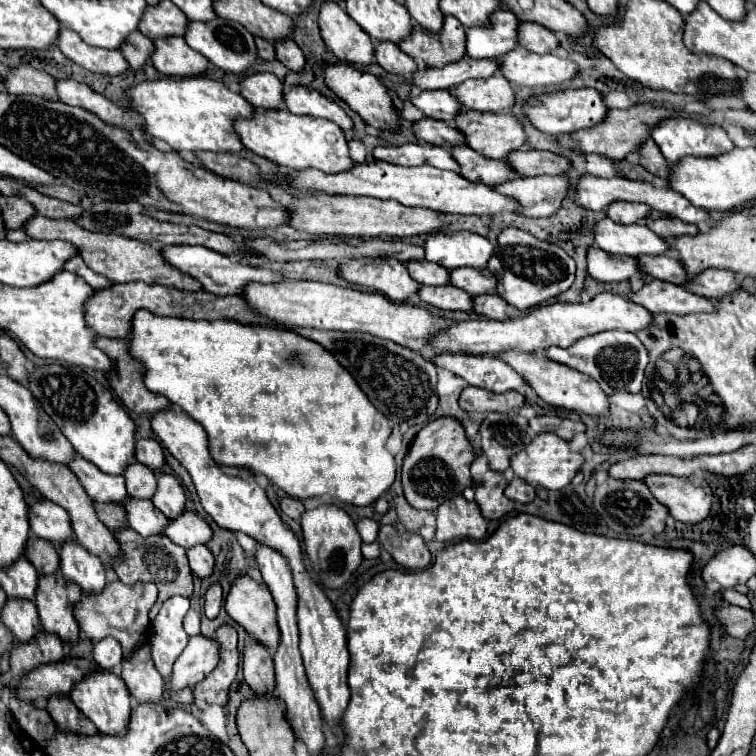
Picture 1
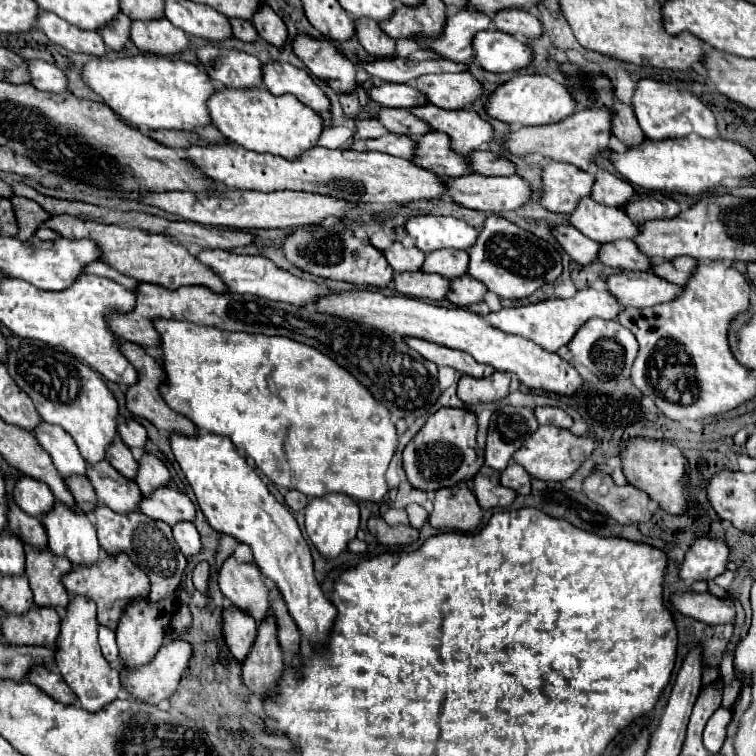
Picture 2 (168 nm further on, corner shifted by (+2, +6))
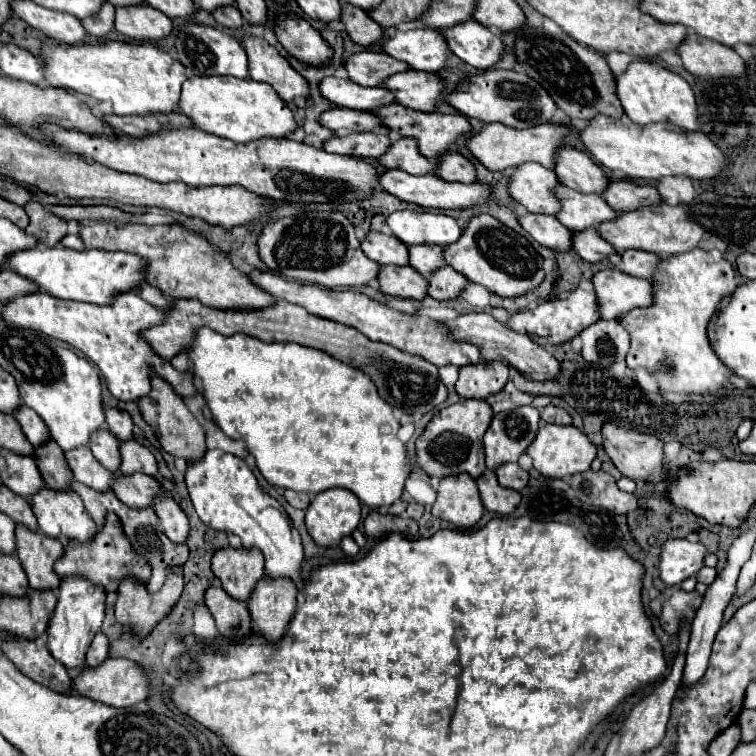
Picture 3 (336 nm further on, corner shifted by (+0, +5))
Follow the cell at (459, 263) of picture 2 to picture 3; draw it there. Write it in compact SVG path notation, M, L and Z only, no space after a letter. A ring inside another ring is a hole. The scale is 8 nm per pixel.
M409 245L409 265L423 277L429 277L435 269L443 267L443 247L439 245Z

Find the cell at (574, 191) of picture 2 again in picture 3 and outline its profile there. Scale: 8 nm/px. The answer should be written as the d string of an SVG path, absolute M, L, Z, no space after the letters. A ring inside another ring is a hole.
M523 163L507 179L509 197L521 203L529 213L555 215L555 209L559 209L559 201L551 197L555 185L555 173L539 163Z

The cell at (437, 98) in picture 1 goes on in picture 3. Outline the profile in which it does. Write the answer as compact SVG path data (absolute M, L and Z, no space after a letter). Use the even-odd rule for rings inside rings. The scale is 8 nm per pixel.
M323 77L319 81L321 97L337 107L349 107L357 111L371 111L379 105L393 103L391 91L383 87L361 87L353 81L339 77Z

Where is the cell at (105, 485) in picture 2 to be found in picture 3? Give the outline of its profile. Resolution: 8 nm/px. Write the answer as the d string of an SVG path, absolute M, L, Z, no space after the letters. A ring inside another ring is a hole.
M89 447L69 449L69 451L65 451L65 459L67 459L67 465L73 471L73 477L77 481L81 481L97 491L111 489L113 473L109 469L105 469L103 465L99 465L99 461L95 461Z

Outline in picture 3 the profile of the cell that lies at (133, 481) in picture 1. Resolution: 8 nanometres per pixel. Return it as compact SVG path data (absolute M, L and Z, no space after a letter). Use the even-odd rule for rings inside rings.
M105 425L91 435L89 449L103 467L107 467L109 471L119 469L119 441Z

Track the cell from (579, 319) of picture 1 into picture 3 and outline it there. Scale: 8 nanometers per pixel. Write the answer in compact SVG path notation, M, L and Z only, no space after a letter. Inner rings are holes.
M575 289L575 291L567 293L567 297L563 297L563 299L555 297L555 299L549 299L545 303L537 305L535 309L527 309L527 311L519 311L519 313L511 315L509 327L513 331L531 335L539 345L559 345L559 343L571 341L575 335L579 335L585 327L589 327L595 321L599 321L595 295L589 291L583 291L583 289Z

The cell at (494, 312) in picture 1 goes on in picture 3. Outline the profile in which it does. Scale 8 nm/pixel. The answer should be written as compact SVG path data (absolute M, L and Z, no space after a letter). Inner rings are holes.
M449 265L437 269L433 275L427 277L427 293L433 299L453 299L461 293L461 289L467 285L469 281L459 277L459 273L455 273L455 269L451 269Z

